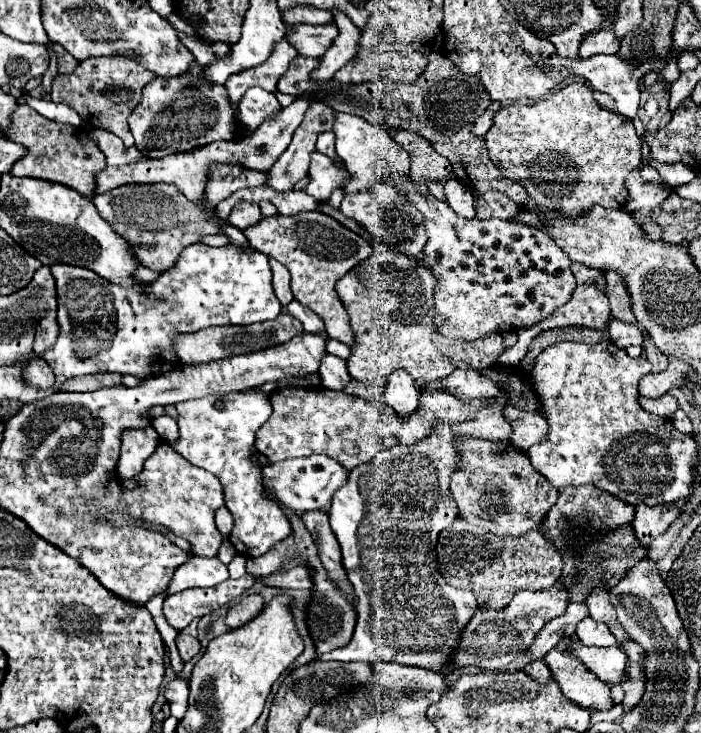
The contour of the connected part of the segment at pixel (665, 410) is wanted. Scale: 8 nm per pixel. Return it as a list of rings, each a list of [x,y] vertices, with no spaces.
[[[669,393],[667,395],[661,395],[657,399],[649,399],[649,397],[639,395],[637,401],[639,401],[641,409],[645,409],[649,413],[655,413],[659,417],[671,417],[673,411],[677,409],[677,399],[673,395],[669,395]]]

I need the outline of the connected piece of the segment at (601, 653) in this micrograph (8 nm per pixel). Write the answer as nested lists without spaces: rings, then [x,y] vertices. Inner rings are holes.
[[[577,637],[567,647],[567,655],[579,659],[591,673],[607,683],[621,683],[625,677],[627,655],[619,645],[613,647],[587,647]]]

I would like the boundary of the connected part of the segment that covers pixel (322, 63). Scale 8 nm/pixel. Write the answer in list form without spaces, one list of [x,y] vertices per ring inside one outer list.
[[[335,13],[335,23],[337,23],[339,35],[331,43],[331,47],[325,51],[325,55],[319,57],[319,67],[313,69],[309,77],[315,85],[331,79],[335,71],[339,71],[347,61],[351,61],[357,49],[357,41],[361,37],[359,29],[355,29],[355,25],[351,25],[351,21],[343,17],[343,13]]]

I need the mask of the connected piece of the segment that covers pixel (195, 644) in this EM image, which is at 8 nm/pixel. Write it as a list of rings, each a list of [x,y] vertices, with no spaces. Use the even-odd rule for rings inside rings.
[[[183,631],[177,635],[175,643],[177,643],[179,655],[181,655],[185,661],[193,659],[193,657],[199,653],[199,649],[201,649],[201,643],[199,643],[199,639],[195,639],[195,637],[191,637],[191,635],[183,633]]]

